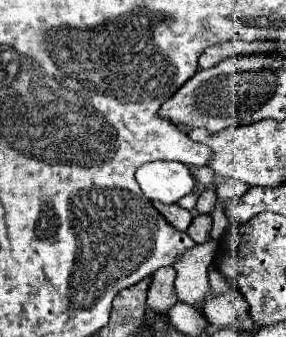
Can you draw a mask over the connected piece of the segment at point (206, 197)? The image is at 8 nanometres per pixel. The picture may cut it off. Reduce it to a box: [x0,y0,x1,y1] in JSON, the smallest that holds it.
[195,189,215,215]

